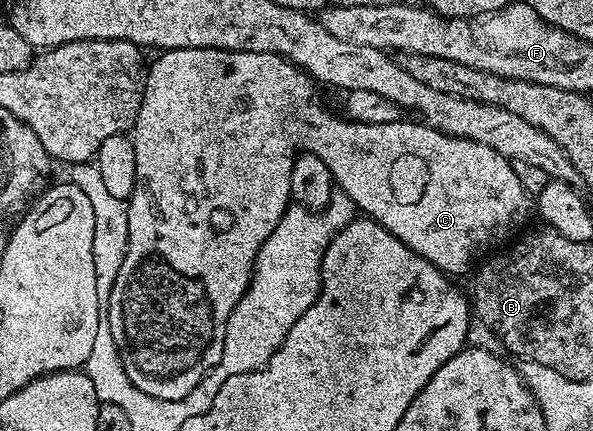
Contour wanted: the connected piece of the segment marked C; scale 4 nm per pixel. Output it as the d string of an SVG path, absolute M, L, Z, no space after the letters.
M168 49L159 52L157 56L154 66L151 69L149 66L145 74L142 106L137 119L132 122L132 140L136 151L136 183L127 207L127 251L123 262L118 266L118 274L112 283L110 302L104 311L126 378L140 391L144 391L144 395L152 395L161 401L184 399L184 395L191 393L205 379L207 373L220 363L221 332L226 319L249 285L250 272L254 269L254 260L264 239L272 233L276 223L280 223L284 211L291 204L294 158L298 150L318 156L328 170L333 184L345 193L361 212L363 209L366 212L363 214L369 220L383 225L393 237L400 239L414 253L418 253L426 261L431 261L437 269L447 275L462 273L470 264L473 266L479 260L478 252L486 255L495 247L501 246L501 241L513 231L514 225L524 224L526 216L532 213L531 194L526 193L524 187L520 187L520 179L516 179L516 171L512 171L510 161L492 151L492 147L463 137L449 137L446 133L436 131L414 119L403 119L396 123L364 123L343 119L341 116L333 117L318 98L320 89L314 78L297 69L293 63L284 60L280 55L230 53L227 49Z

